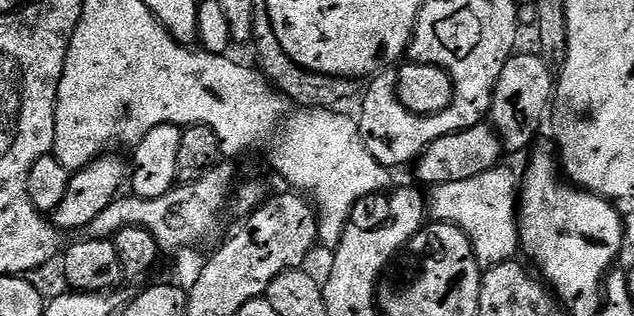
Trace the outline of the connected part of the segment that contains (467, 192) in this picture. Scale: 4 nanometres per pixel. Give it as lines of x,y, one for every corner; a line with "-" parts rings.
498,164
494,170
471,176
471,180
455,180
451,184
439,184
427,194
427,214
434,223
446,222
457,226
471,240
471,248
482,268
512,262
521,250
521,224
519,221
519,174
506,164

